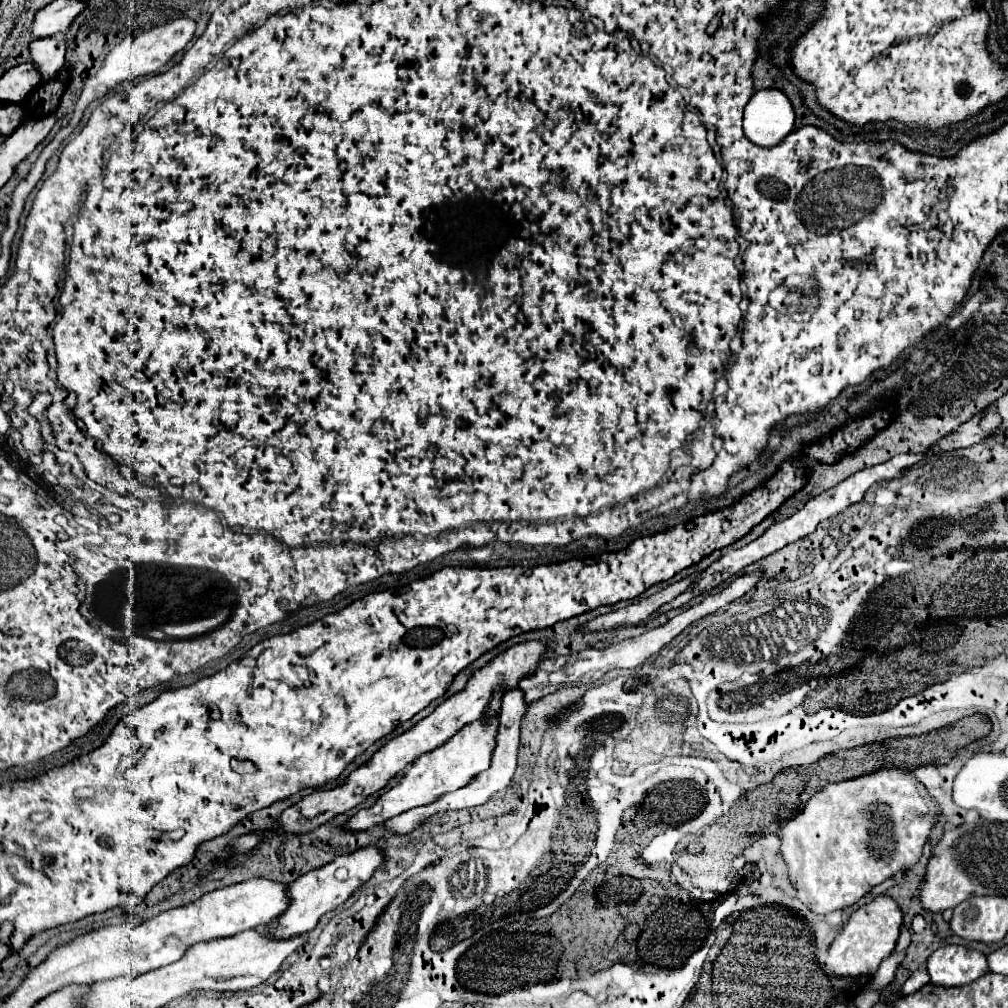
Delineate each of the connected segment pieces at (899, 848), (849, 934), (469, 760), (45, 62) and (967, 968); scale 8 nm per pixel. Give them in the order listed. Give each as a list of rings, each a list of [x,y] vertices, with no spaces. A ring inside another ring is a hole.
[[[889,767],[855,779],[829,783],[779,833],[781,857],[789,867],[797,897],[817,915],[853,905],[871,887],[897,873],[907,873],[919,863],[937,815],[939,803],[907,769]]]
[[[879,895],[871,903],[859,907],[843,927],[843,931],[835,937],[835,941],[829,947],[827,955],[827,967],[831,973],[841,977],[861,977],[861,975],[873,975],[883,959],[887,959],[897,945],[899,931],[903,925],[903,913],[897,907],[897,903],[887,897]]]
[[[499,713],[493,715],[493,717],[481,717],[475,723],[469,723],[467,727],[463,727],[463,731],[453,735],[447,743],[443,743],[441,747],[421,755],[407,769],[407,773],[403,775],[399,785],[385,791],[375,801],[375,805],[371,805],[369,809],[361,809],[359,813],[355,813],[355,817],[349,819],[347,827],[353,829],[353,831],[369,829],[377,823],[383,823],[383,821],[387,821],[395,815],[401,815],[401,813],[409,811],[413,807],[433,803],[435,799],[439,799],[441,795],[445,795],[449,791],[457,791],[457,789],[465,787],[475,775],[479,775],[481,771],[485,771],[491,765],[491,755],[493,755],[497,731],[499,731]]]
[[[53,37],[35,39],[29,45],[31,61],[37,67],[41,81],[53,79],[65,65],[65,41],[57,41]]]
[[[945,945],[927,959],[927,971],[933,985],[957,987],[979,979],[989,967],[983,953],[963,945]]]

